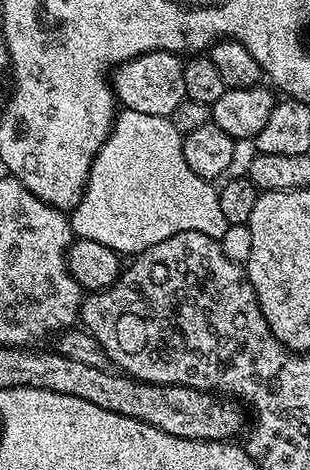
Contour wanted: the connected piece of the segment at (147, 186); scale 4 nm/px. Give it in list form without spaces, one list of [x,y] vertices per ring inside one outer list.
[[[119,110],[109,137],[96,153],[82,199],[72,208],[69,216],[71,232],[79,239],[108,245],[108,249],[117,251],[122,257],[133,257],[144,249],[152,249],[152,245],[160,245],[160,241],[168,241],[168,237],[176,237],[176,233],[199,231],[220,241],[228,224],[220,209],[218,192],[211,180],[196,177],[196,173],[188,169],[182,137],[167,116]]]

